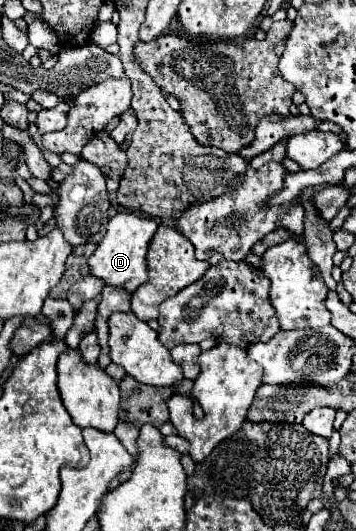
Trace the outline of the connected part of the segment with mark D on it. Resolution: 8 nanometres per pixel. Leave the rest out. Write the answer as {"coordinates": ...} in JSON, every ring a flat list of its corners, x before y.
{"coordinates":[[120,211,108,221,108,231,104,239,98,243,94,255,90,257,90,273,104,279,106,285,126,287,128,291,136,291,142,283,148,281,148,265,146,251,158,229,158,223,150,217,144,217,136,211]]}

